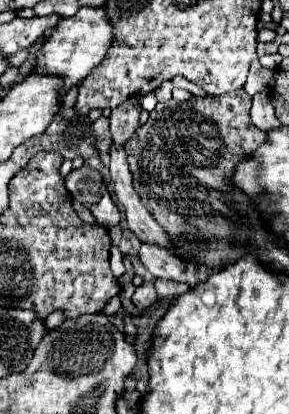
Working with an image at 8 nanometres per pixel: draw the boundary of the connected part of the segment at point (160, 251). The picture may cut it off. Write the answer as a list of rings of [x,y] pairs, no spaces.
[[[140,243],[138,257],[140,257],[142,265],[154,277],[182,281],[182,283],[188,283],[190,287],[200,281],[206,281],[206,277],[208,277],[206,265],[182,261],[176,255],[172,255],[168,249],[164,249],[156,243]]]

